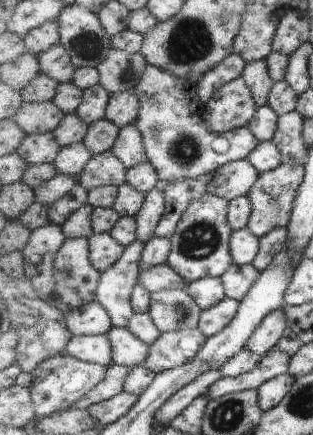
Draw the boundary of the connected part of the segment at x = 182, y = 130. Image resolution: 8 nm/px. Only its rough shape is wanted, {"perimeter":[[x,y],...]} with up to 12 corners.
{"perimeter":[[148,66],[137,125],[162,181],[248,159],[250,126],[210,132],[197,85]]}

